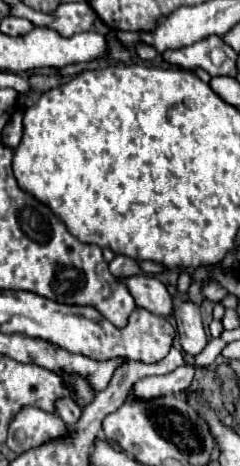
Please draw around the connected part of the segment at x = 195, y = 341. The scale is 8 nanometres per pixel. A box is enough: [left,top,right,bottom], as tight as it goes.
[173,271,207,355]

